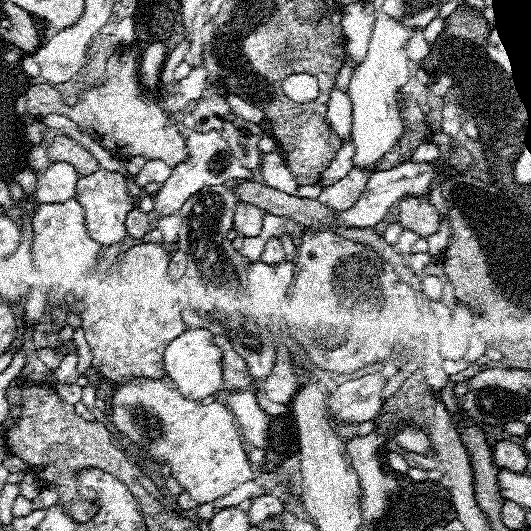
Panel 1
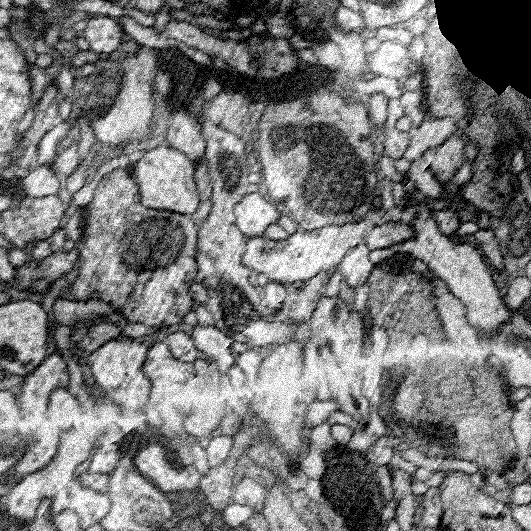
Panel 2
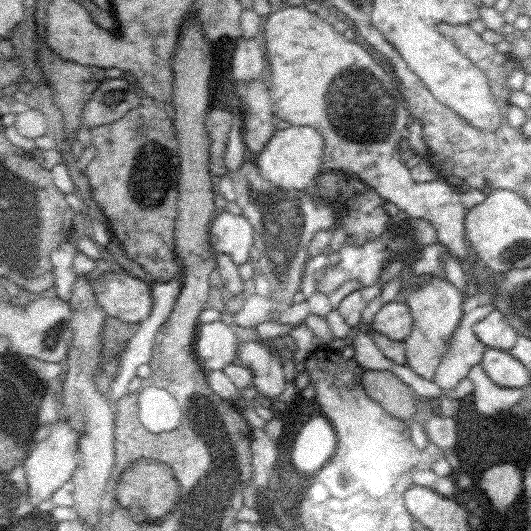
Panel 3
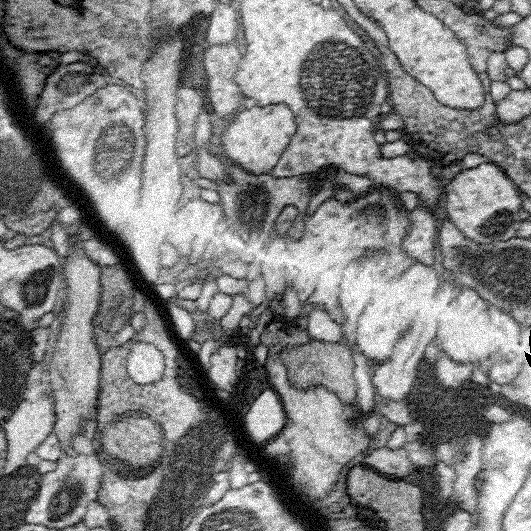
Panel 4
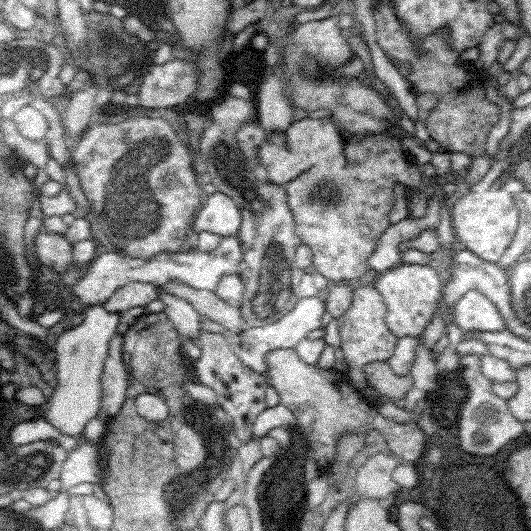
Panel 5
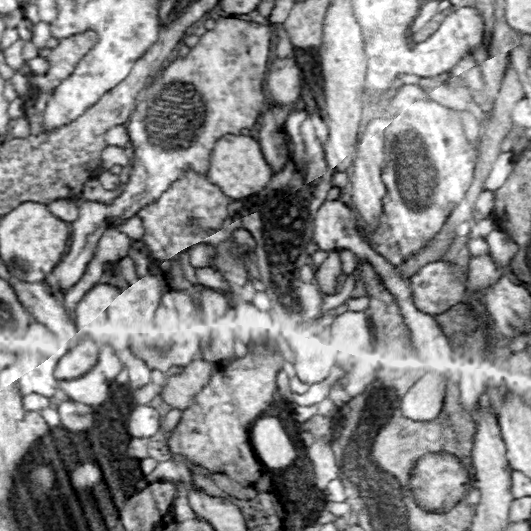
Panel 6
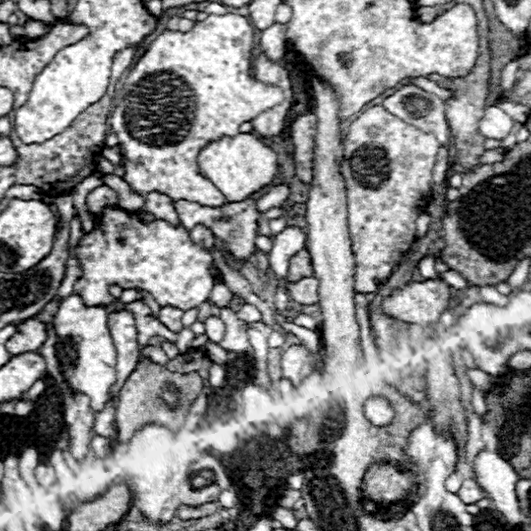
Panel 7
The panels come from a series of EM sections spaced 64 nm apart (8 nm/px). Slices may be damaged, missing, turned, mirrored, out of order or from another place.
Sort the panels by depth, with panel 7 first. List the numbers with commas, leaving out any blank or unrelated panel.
7, 4, 3, 6, 1, 5, 2

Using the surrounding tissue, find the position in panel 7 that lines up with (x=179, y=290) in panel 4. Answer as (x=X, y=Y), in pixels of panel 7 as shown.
(x=295, y=321)

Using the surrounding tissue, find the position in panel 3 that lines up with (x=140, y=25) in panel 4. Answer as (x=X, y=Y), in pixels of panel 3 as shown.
(x=170, y=46)

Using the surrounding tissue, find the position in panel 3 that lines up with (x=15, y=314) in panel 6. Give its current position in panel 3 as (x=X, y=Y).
(x=520, y=300)

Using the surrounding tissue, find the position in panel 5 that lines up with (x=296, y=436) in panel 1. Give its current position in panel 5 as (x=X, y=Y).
(x=226, y=66)

